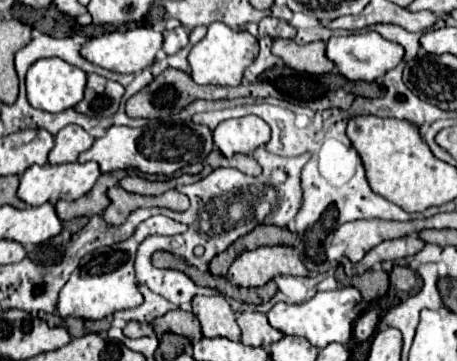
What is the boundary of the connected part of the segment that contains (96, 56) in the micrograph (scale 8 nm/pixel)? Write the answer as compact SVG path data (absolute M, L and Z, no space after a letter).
M140 26L140 28L132 28L132 30L124 30L124 32L110 32L110 34L104 34L104 36L98 36L98 38L92 38L88 40L80 54L96 64L96 66L102 66L110 72L120 72L120 74L138 74L142 72L144 68L148 68L154 60L156 60L156 52L162 48L162 34L156 32L154 28L150 26Z

